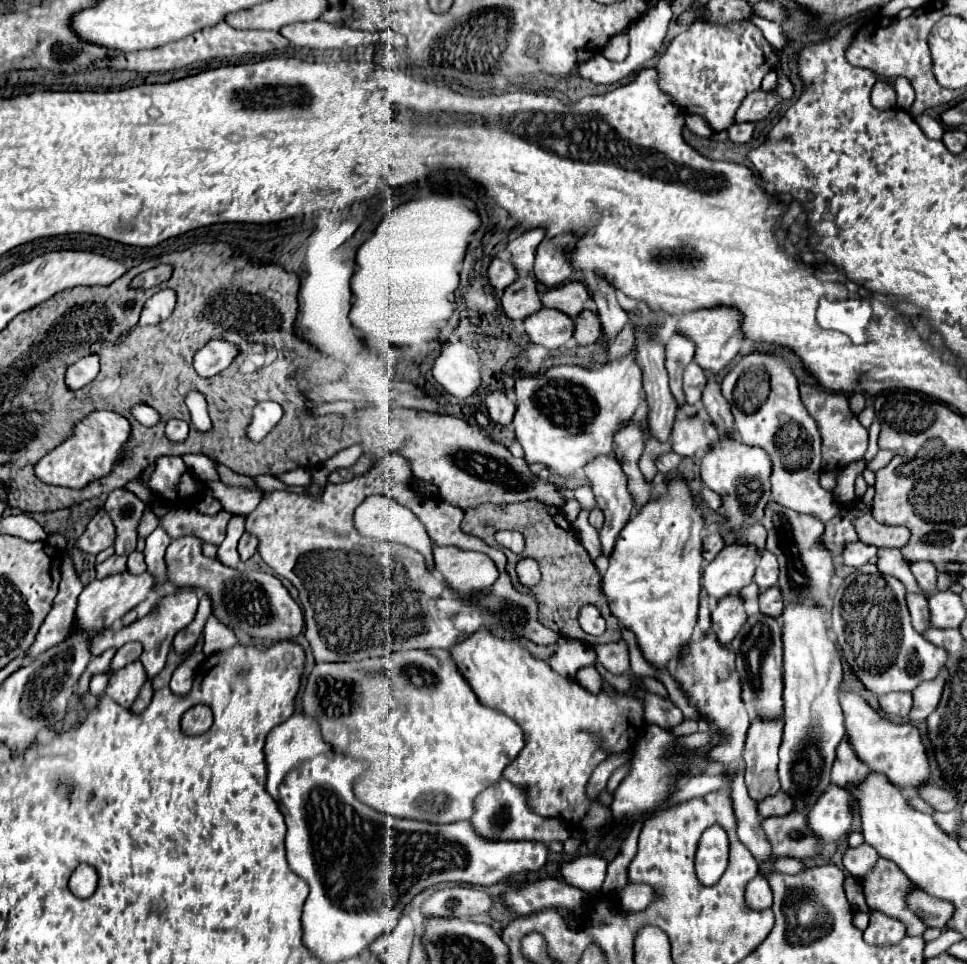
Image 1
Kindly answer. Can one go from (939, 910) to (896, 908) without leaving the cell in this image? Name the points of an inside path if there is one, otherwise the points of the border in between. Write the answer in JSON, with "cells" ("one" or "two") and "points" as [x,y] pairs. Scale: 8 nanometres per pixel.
{"cells":"two","points":[[916,886],[914,889],[911,889],[910,893],[907,893],[906,904],[928,928]]}

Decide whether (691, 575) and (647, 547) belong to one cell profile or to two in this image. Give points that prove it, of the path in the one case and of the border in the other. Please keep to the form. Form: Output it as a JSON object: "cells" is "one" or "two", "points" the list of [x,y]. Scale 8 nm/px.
{"cells":"one","points":[[667,563]]}

